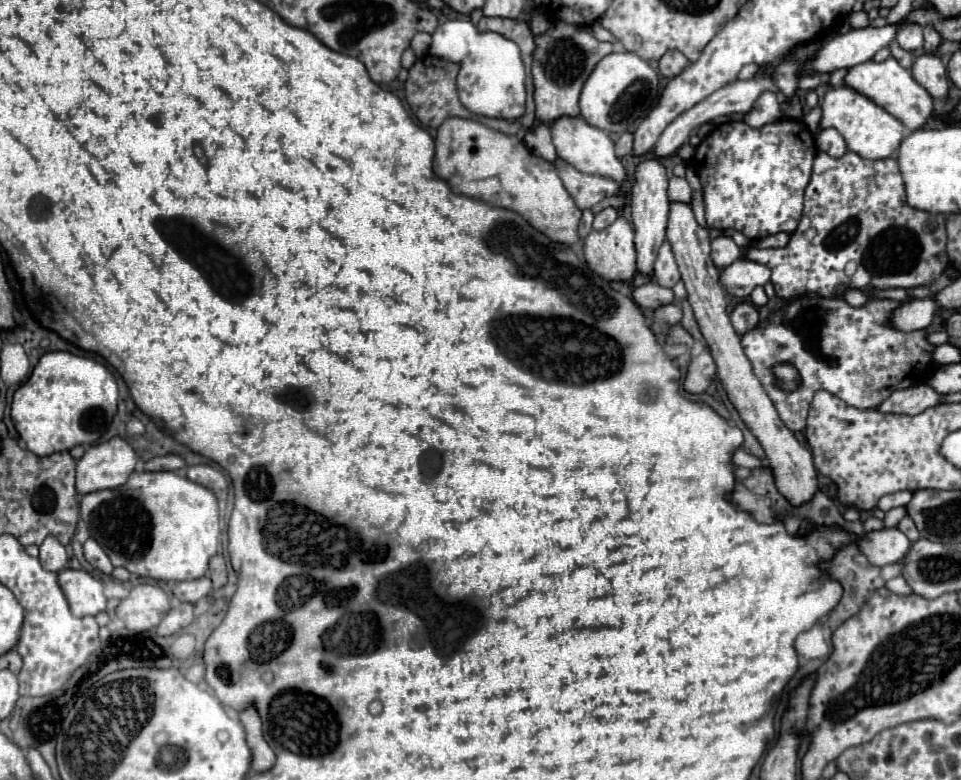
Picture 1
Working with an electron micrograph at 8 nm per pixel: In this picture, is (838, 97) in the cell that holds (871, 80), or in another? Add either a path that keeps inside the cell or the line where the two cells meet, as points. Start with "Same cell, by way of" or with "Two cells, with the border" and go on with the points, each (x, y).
Two cells, with the border (845, 85), (850, 86), (853, 90), (858, 90), (867, 98), (873, 100), (877, 106), (882, 106), (891, 115)

